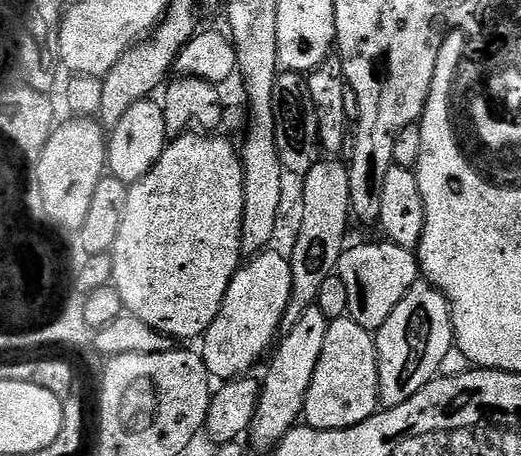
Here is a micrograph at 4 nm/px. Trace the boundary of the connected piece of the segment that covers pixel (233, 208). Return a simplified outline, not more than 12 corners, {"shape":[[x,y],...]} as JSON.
{"shape":[[210,132],[130,186],[125,313],[201,339],[244,255],[244,172]]}

